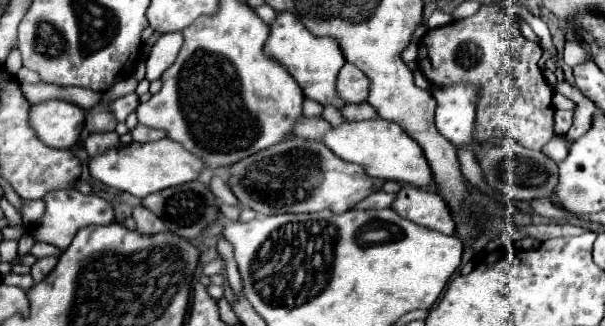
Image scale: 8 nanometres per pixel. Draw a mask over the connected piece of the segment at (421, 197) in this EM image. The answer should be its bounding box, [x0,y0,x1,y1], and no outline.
[391,187,455,235]

